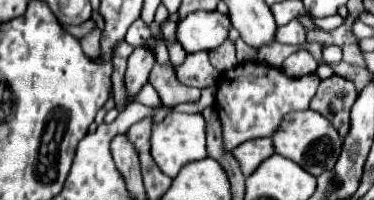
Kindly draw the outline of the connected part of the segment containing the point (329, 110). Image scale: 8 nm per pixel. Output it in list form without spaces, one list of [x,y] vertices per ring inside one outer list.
[[[332,75],[320,81],[318,93],[310,103],[310,109],[324,115],[338,129],[340,137],[346,137],[350,133],[350,109],[356,97],[358,93],[348,79]]]

